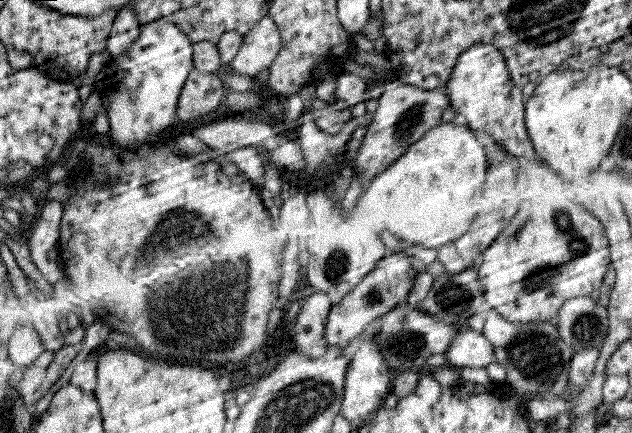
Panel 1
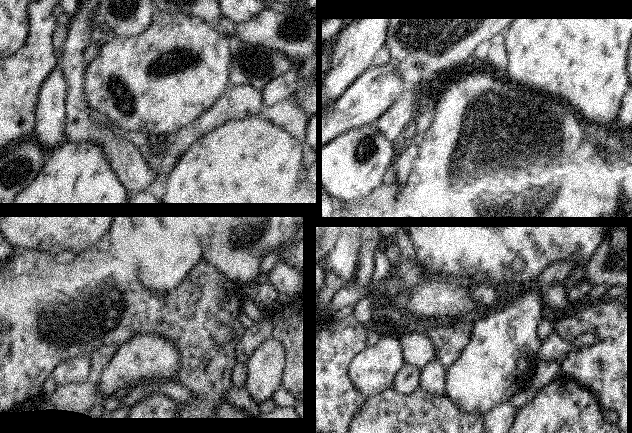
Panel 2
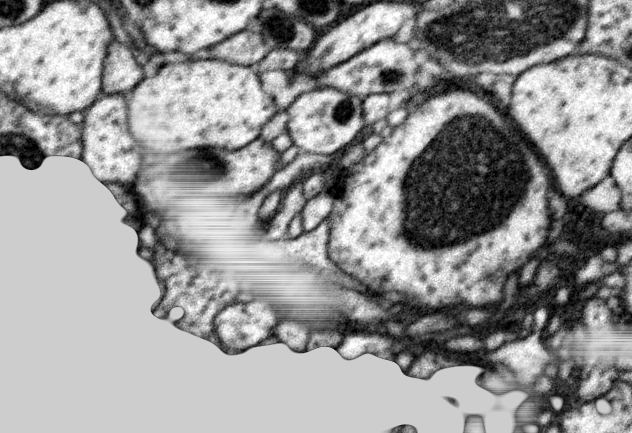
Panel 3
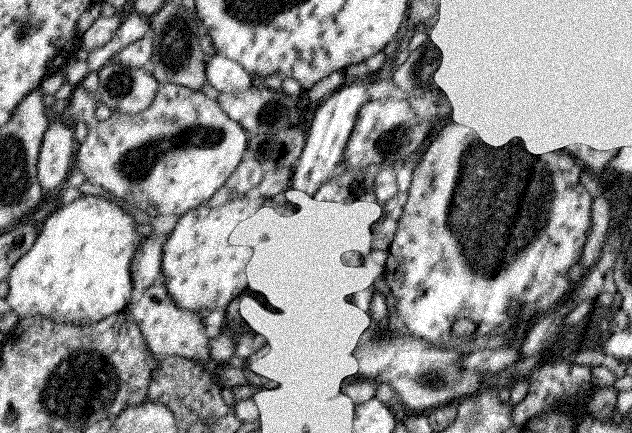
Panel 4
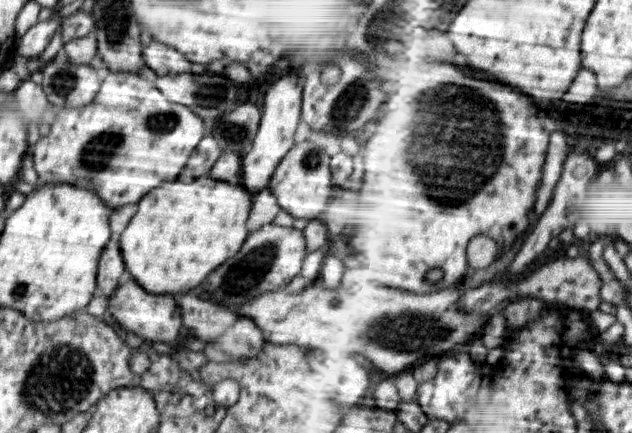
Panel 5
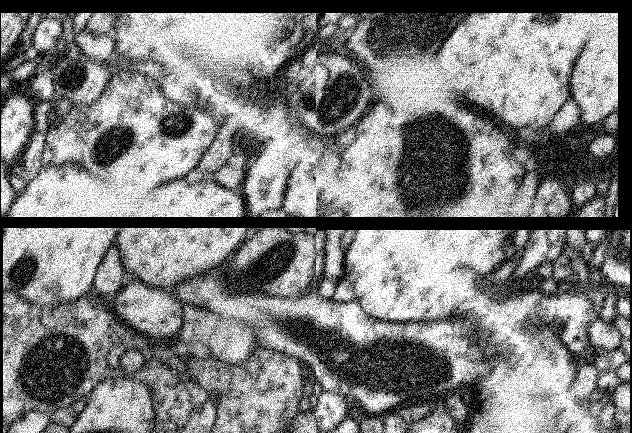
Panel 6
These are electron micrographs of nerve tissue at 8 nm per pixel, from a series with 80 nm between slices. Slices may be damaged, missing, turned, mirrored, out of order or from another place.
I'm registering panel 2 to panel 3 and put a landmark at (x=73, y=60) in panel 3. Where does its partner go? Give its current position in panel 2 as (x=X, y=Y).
(x=93, y=189)

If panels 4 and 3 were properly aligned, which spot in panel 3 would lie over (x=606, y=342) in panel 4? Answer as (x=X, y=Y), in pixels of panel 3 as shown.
(x=502, y=350)

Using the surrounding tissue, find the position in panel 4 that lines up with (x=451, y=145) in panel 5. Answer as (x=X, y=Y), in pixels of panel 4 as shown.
(x=491, y=199)

